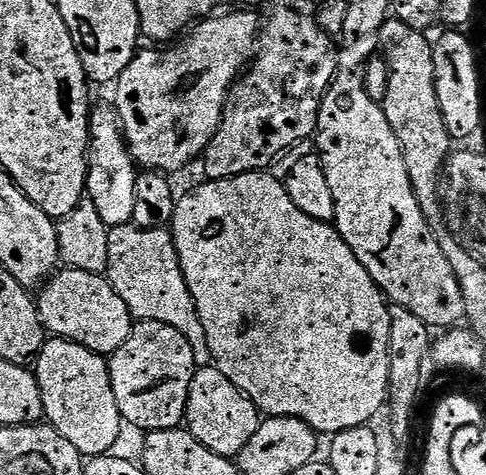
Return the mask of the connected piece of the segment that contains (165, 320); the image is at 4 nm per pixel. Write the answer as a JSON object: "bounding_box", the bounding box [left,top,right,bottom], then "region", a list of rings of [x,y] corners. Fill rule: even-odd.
{"bounding_box":[104,224,211,367],"region":[[[131,224],[113,227],[107,238],[108,264],[104,274],[112,288],[116,288],[120,300],[128,304],[131,315],[144,322],[159,322],[176,328],[176,332],[183,334],[192,344],[195,367],[211,365],[204,324],[200,324],[192,292],[184,280],[173,233],[166,228],[145,230]]]}

